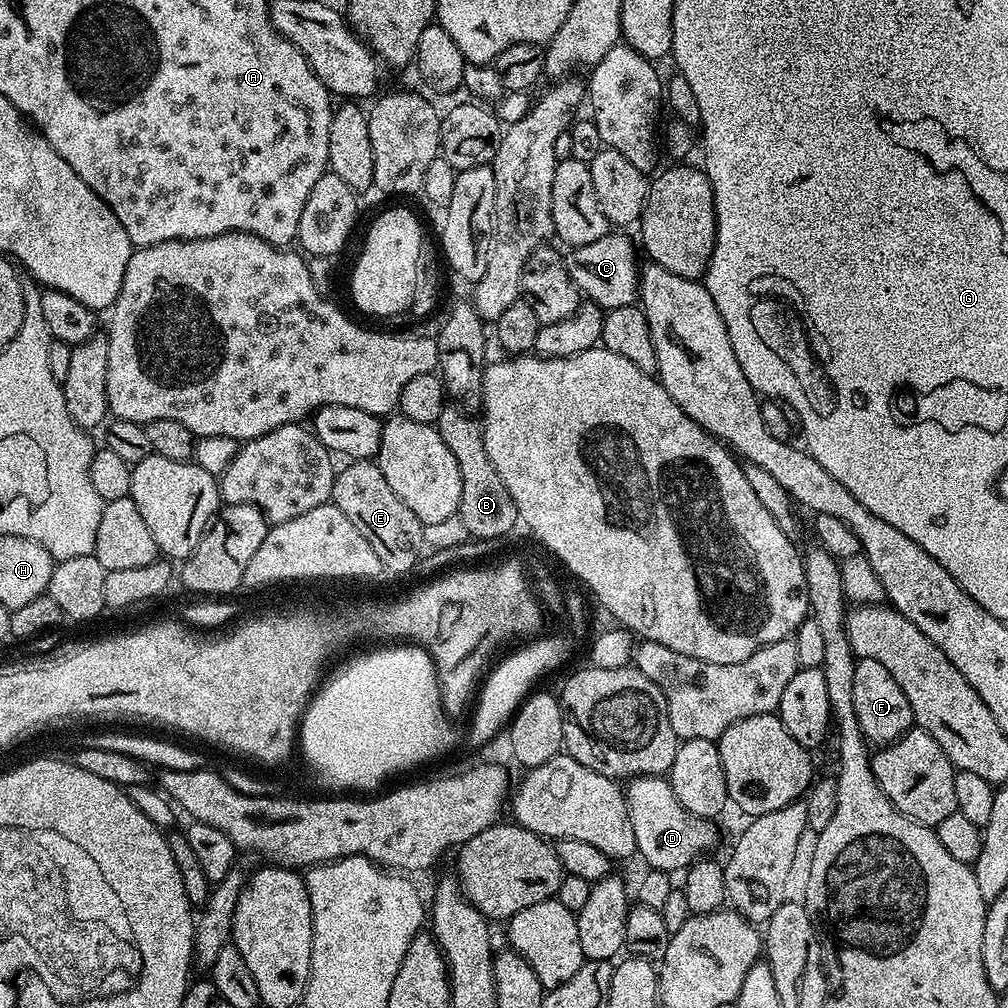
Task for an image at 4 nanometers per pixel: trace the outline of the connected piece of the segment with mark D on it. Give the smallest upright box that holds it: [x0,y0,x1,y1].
[624,776,716,873]

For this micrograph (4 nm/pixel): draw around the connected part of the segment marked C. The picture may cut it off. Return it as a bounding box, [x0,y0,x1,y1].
[564,234,641,310]

